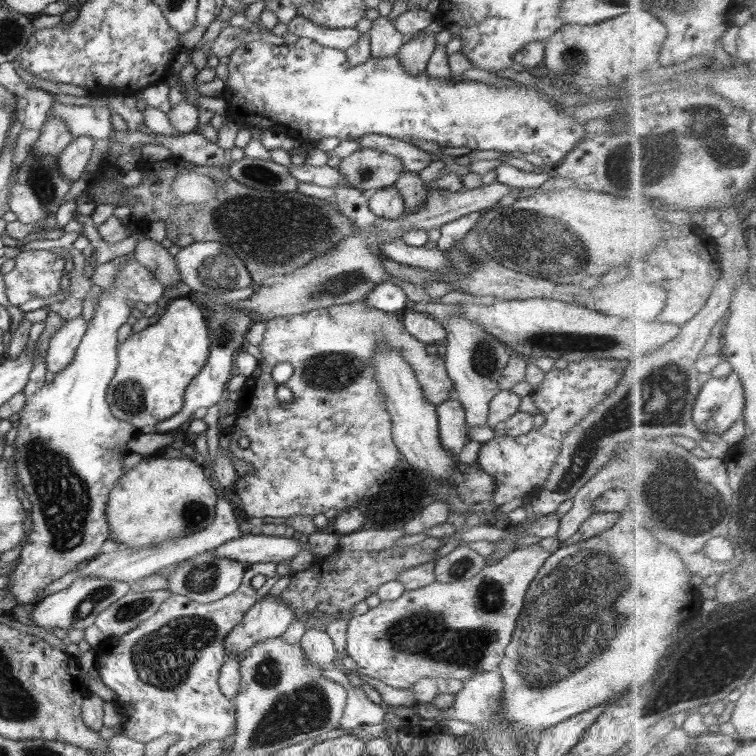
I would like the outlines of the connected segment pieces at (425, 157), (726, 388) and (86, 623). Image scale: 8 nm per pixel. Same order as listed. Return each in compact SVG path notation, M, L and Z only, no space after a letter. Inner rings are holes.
M368 134L360 136L356 140L362 148L372 148L380 150L380 152L388 152L392 156L398 156L407 171L418 173L420 170L424 170L424 168L440 162L433 160L430 157L430 152L420 149L413 143L404 142L388 136Z
M732 371L726 377L712 377L705 383L702 392L698 394L698 403L696 404L694 419L698 427L703 431L713 431L719 435L728 432L736 422L745 419L747 411L747 388L744 386L744 380L740 373ZM708 420L713 420L717 424L714 429L708 427Z
M78 575L65 589L54 592L35 603L35 609L30 617L33 624L53 632L53 627L58 626L67 630L69 628L85 630L94 624L96 617L102 610L108 608L113 602L121 599L131 590L131 586L116 578L96 577L94 575Z

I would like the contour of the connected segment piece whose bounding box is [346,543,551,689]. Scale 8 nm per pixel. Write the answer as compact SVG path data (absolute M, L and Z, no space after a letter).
M532 544L526 547L518 547L508 554L504 559L498 562L491 562L486 565L477 575L472 576L471 579L460 579L451 583L441 583L434 581L432 584L417 588L416 590L404 591L404 594L391 601L380 601L380 603L374 607L369 608L368 612L358 616L352 616L347 622L346 632L346 652L347 656L350 656L354 662L356 662L356 671L360 675L366 675L385 685L392 686L397 689L411 689L412 685L416 684L420 677L442 677L442 678L456 678L458 680L465 681L468 677L472 677L474 673L480 673L482 671L493 671L499 668L500 661L506 656L505 650L508 643L512 642L512 635L517 629L517 620L521 611L524 608L524 596L530 583L534 580L536 572L540 570L541 566L544 566L545 561L551 556L551 552L540 545Z

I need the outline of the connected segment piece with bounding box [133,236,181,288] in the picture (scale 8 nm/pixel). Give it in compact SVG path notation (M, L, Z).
M144 236L144 239L140 239L136 243L136 249L133 253L135 260L139 264L147 266L165 288L181 280L176 269L174 256L161 243Z

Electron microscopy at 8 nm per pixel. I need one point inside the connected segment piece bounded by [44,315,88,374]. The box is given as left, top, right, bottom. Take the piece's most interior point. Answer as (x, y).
(63, 345)

